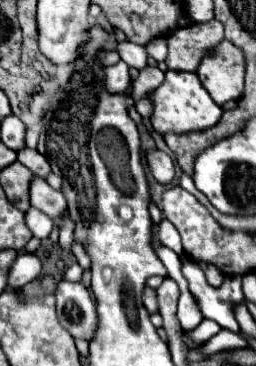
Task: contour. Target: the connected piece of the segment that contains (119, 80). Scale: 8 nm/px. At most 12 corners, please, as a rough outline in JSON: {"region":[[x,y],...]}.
{"region":[[129,66],[105,68],[105,88],[121,94],[129,86]]}

